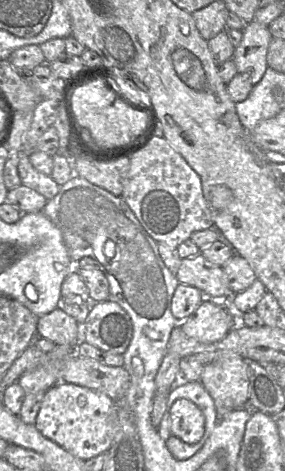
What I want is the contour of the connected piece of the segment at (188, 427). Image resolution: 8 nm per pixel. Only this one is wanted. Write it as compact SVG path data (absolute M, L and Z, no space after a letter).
M177 399L169 408L170 433L188 444L201 440L205 433L205 417L190 400Z

